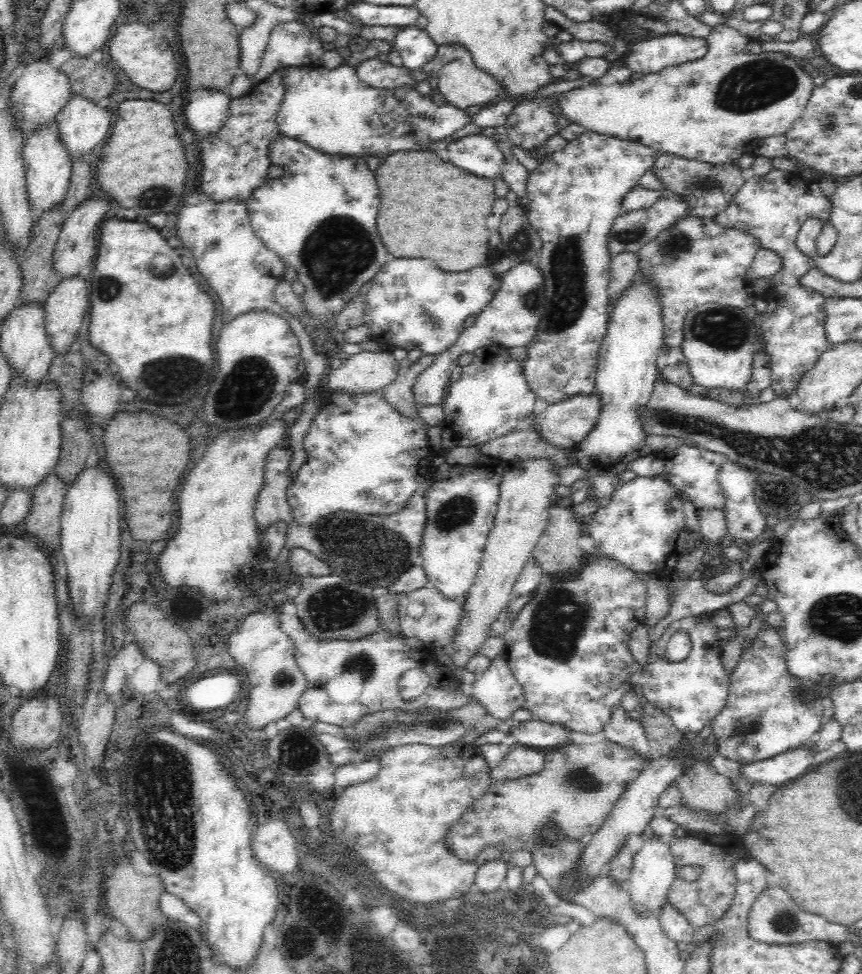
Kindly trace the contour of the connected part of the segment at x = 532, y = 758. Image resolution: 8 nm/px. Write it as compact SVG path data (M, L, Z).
M514 744L514 747L491 770L491 782L504 778L522 778L526 774L536 774L544 766L542 750Z

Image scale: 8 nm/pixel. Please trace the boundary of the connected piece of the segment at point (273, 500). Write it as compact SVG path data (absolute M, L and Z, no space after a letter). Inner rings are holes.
M286 444L276 446L266 454L262 466L262 488L255 506L255 520L260 532L274 525L274 522L282 521L288 524L293 520L291 506L287 501L288 487L291 485L288 479L288 464L292 455L293 452Z

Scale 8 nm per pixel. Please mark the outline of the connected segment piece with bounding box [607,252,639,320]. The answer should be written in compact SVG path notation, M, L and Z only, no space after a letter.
M620 253L613 256L609 264L609 309L608 320L617 300L634 284L638 274L637 253Z

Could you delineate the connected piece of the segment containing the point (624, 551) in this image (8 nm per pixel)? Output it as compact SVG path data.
M662 476L637 477L623 485L614 492L612 498L606 502L592 517L590 526L585 528L588 535L594 540L595 550L607 554L610 558L618 560L624 566L633 570L640 578L646 579L660 566L666 566L666 560L674 556L676 542L680 532L684 531L685 518L683 499L677 490Z

